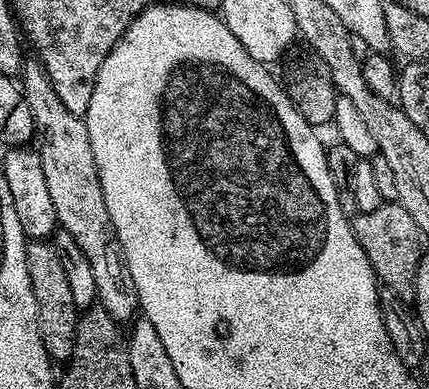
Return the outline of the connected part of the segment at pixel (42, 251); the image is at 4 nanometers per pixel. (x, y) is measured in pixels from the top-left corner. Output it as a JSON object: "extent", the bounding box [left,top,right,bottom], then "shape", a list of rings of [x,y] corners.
{"extent":[26,240,80,361],"shape":[[[31,240],[26,245],[26,261],[28,278],[32,282],[32,298],[36,298],[40,338],[44,342],[44,350],[51,361],[69,361],[76,342],[80,310],[72,299],[72,289],[68,287],[68,277],[64,275],[60,254],[50,240]]]}

